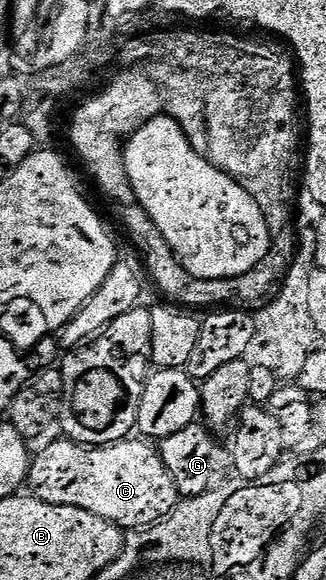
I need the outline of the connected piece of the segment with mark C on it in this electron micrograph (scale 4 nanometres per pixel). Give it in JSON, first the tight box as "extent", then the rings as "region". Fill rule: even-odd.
{"extent":[30,440,181,532],"region":[[[125,440],[103,446],[64,441],[47,443],[30,474],[31,485],[36,485],[35,497],[44,502],[94,512],[125,532],[162,523],[181,503],[178,484],[151,441]]]}

